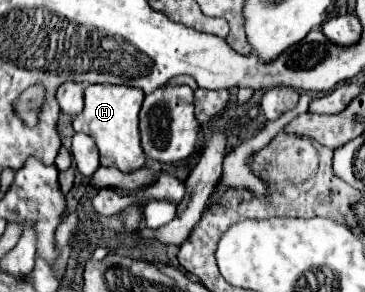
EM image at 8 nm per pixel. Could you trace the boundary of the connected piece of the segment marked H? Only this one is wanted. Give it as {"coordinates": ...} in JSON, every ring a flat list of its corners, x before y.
{"coordinates":[[88,85,84,91,84,111,72,121,74,131,86,133,94,139,100,151,100,165,118,167,124,173,138,171,146,165,146,155,140,145,138,111,142,107,144,91,124,85]]}

